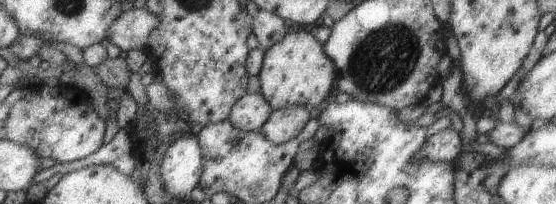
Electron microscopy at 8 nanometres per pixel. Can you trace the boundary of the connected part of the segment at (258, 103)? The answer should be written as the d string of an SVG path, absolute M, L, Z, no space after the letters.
M261 92L246 93L234 102L228 117L230 123L245 132L259 132L272 113L271 105Z

